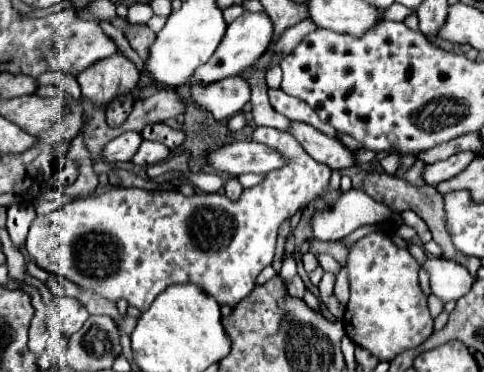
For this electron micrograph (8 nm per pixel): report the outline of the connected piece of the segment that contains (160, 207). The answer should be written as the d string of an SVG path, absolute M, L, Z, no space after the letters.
M256 127L252 141L264 143L278 151L284 159L284 167L266 173L262 183L244 189L236 201L220 193L198 193L194 197L186 197L178 189L148 191L114 187L102 195L74 199L52 213L36 215L26 239L26 249L44 271L66 277L82 289L96 291L110 301L126 299L128 305L140 311L148 311L152 301L166 287L178 283L198 285L220 305L236 307L238 301L248 297L256 287L256 277L260 271L272 263L278 227L318 199L330 207L334 201L338 201L338 197L342 197L342 189L330 189L332 169L306 155L302 145L290 133L280 133L280 129L270 127Z

